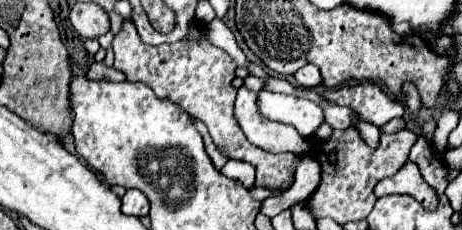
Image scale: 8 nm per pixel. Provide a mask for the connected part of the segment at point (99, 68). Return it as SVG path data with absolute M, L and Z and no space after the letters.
M94 62L90 68L88 68L88 74L86 74L90 80L110 80L110 82L124 82L126 76L122 76L120 70L112 68L112 66L106 66L104 62Z

